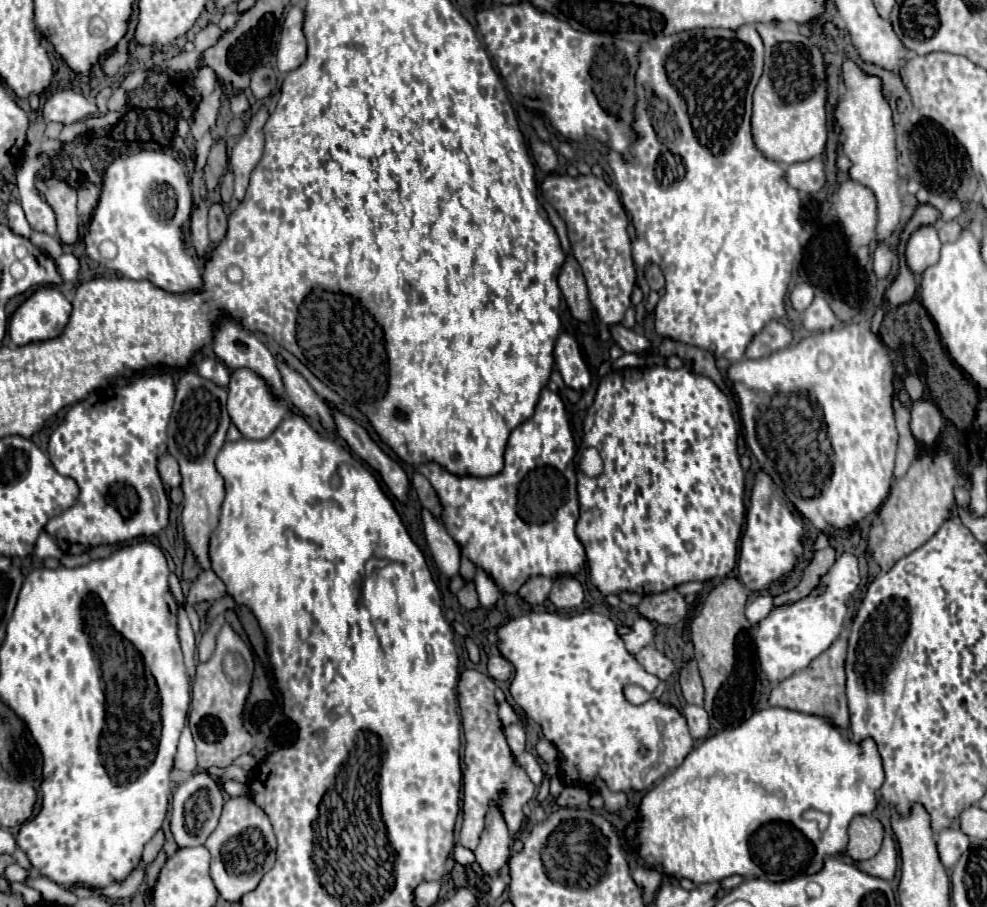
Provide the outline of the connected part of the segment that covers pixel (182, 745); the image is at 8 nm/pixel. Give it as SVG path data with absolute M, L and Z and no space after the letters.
M186 725L179 738L177 752L174 758L174 767L184 770L184 772L196 772L198 764L196 764L195 743L188 725Z

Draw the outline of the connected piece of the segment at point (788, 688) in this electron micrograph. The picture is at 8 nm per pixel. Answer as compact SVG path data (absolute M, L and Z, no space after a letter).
M838 638L828 650L824 650L816 660L812 660L808 668L782 680L770 692L770 704L806 714L820 714L828 718L832 724L836 724L840 730L846 730L848 728L848 700L846 700L846 672L844 672L846 648L848 640Z

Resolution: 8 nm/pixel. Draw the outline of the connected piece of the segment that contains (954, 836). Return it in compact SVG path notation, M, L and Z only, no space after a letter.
M946 828L936 838L940 860L946 868L952 868L960 856L968 850L968 836L958 828Z

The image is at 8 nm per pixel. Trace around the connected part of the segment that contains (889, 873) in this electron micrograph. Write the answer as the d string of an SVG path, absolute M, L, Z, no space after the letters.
M886 836L882 850L874 858L858 862L858 868L872 876L882 878L882 880L892 880L896 874L896 868L898 868L898 852L896 852L894 840L890 836Z

